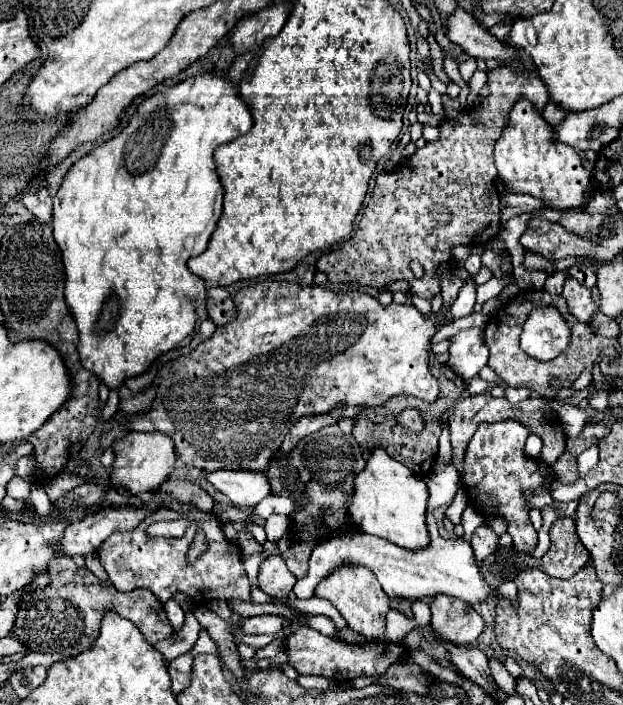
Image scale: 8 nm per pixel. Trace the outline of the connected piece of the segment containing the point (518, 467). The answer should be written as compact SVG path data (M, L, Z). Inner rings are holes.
M500 420L500 422L482 422L466 446L464 462L462 462L462 484L466 488L468 504L480 512L482 516L500 516L508 524L508 534L512 536L514 548L532 554L538 542L536 530L530 522L530 506L526 494L542 488L542 484L552 484L556 480L554 470L540 460L528 458L524 452L528 428L516 420Z

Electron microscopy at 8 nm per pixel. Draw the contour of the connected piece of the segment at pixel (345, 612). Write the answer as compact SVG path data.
M344 564L326 578L322 578L322 582L316 586L314 596L330 600L354 632L364 634L368 640L384 638L384 620L390 610L390 598L384 594L372 570L364 570L364 566L358 564Z

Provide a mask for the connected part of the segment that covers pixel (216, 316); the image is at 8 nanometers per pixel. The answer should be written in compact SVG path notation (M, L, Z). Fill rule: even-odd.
M220 286L208 288L206 310L208 310L208 318L216 326L224 326L224 324L232 322L232 318L236 318L236 310L232 310L230 292L224 290L224 288L220 288Z

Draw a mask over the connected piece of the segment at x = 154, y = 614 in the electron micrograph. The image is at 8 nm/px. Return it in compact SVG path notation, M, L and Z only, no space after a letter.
M54 558L50 562L50 580L52 582L46 588L24 590L20 596L12 632L28 652L58 652L62 656L76 656L88 650L100 634L104 610L112 610L134 622L150 644L172 636L172 626L164 608L160 608L160 600L146 588L122 594L112 584L98 580L88 568L78 568L72 558Z

